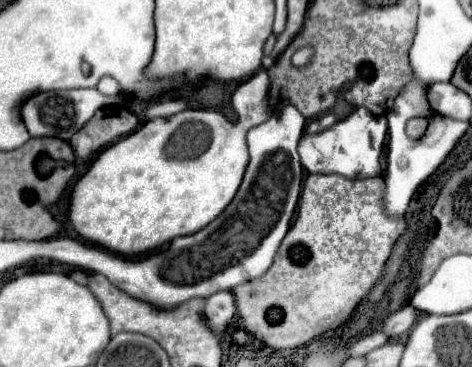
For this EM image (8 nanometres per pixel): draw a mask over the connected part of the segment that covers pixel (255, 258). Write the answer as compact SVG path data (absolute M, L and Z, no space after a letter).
M289 121L289 129L269 133L265 139L247 139L249 165L245 177L235 199L215 221L193 235L173 239L169 249L139 261L103 249L101 275L127 295L159 309L175 309L183 301L209 297L261 277L273 263L301 193L301 161L297 153L301 131L303 121Z

